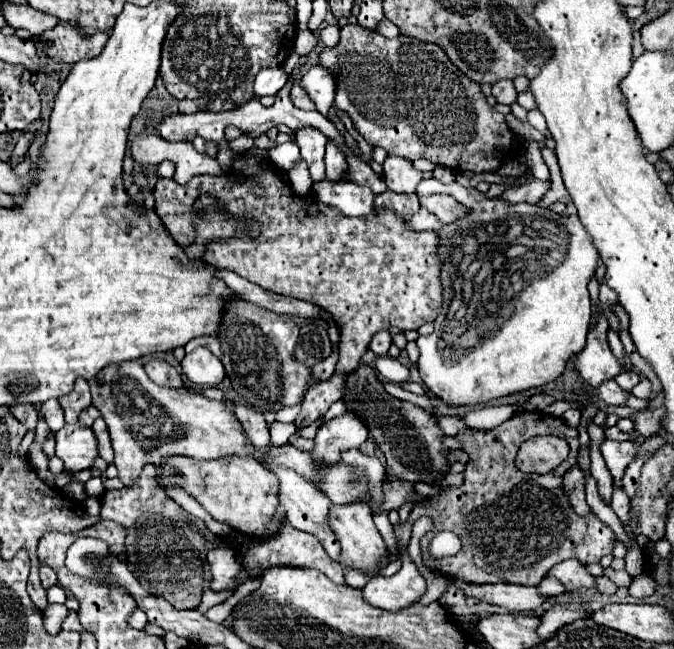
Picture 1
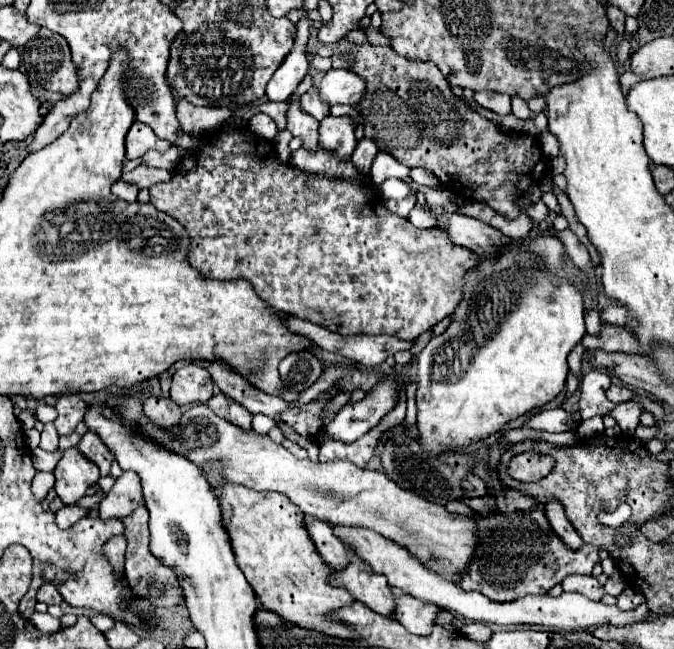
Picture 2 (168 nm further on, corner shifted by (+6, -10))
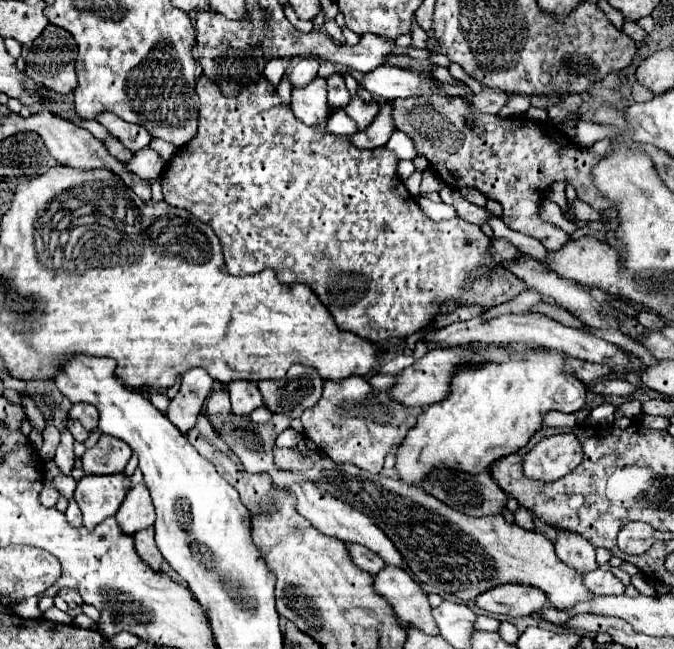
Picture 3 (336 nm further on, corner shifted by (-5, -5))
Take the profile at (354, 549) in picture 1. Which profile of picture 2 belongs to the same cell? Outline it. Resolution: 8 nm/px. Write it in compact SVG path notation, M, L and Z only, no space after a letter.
M354 553L352 563L344 571L336 571L332 575L334 585L344 585L356 601L362 601L366 607L370 607L374 613L392 619L390 615L396 611L396 597L390 591L388 581L384 575L374 573L364 561L356 559Z

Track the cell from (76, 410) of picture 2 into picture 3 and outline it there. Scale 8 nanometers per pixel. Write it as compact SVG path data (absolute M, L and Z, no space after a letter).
M87 402L73 404L71 410L69 410L69 418L81 422L81 426L83 426L85 430L89 430L89 432L97 428L97 410L95 410L95 406L91 406L91 404L87 404Z

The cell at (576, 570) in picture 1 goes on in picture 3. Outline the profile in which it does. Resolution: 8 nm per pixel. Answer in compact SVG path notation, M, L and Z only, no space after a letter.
M601 568L587 572L583 576L583 584L587 586L587 590L591 590L591 594L623 594L625 590L619 578L615 578L611 572L605 572Z

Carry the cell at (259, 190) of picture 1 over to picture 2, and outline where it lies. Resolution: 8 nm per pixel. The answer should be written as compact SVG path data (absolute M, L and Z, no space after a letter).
M228 125L220 127L208 133L200 135L198 147L184 151L182 159L178 161L176 169L172 171L172 179L168 183L156 183L150 187L150 203L180 221L186 231L190 233L192 241L192 251L190 251L190 265L198 269L202 275L212 277L212 279L222 279L222 281L232 281L232 279L246 279L252 283L252 287L258 291L258 297L264 299L268 305L272 305L276 311L294 315L298 319L316 323L320 327L328 327L330 331L336 331L340 335L394 335L406 341L418 339L424 331L432 329L438 321L442 321L446 315L452 315L462 301L462 287L464 287L464 275L472 271L478 263L478 255L452 243L448 233L440 227L432 229L416 229L408 219L390 213L384 207L384 199L378 191L372 189L374 185L370 181L364 181L360 185L348 179L332 179L326 175L314 175L296 169L290 163L278 161L278 151L276 145L254 135L246 125Z

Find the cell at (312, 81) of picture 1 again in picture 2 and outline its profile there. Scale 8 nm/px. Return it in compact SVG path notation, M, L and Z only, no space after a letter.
M330 69L320 83L320 93L330 105L358 105L364 99L364 79L348 69Z

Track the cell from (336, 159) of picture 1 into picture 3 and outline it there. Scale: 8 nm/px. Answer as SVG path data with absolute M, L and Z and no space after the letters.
M353 96L351 102L349 102L347 108L345 108L347 116L349 116L351 120L355 120L357 130L365 130L365 128L373 122L373 118L377 116L377 110L379 110L379 106L377 106L375 102L367 104L367 102L363 102L361 98L357 98L357 96Z

